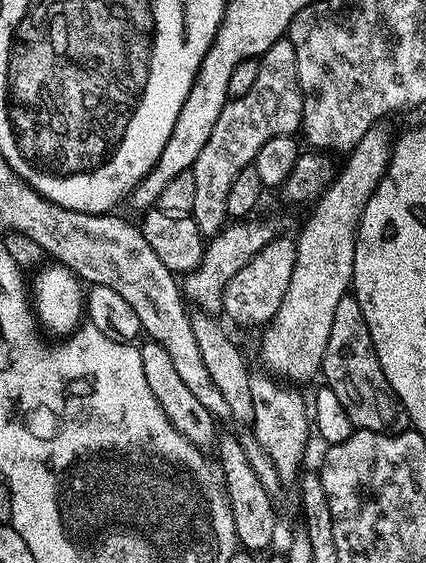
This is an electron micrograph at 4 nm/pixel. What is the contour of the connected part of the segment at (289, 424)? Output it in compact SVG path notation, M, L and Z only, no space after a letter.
M253 375L250 382L254 400L254 420L250 431L256 435L255 447L261 448L266 458L274 462L274 470L281 485L295 485L302 475L304 455L308 452L308 408L303 398L292 389L295 387L285 386L269 375L263 375Z

